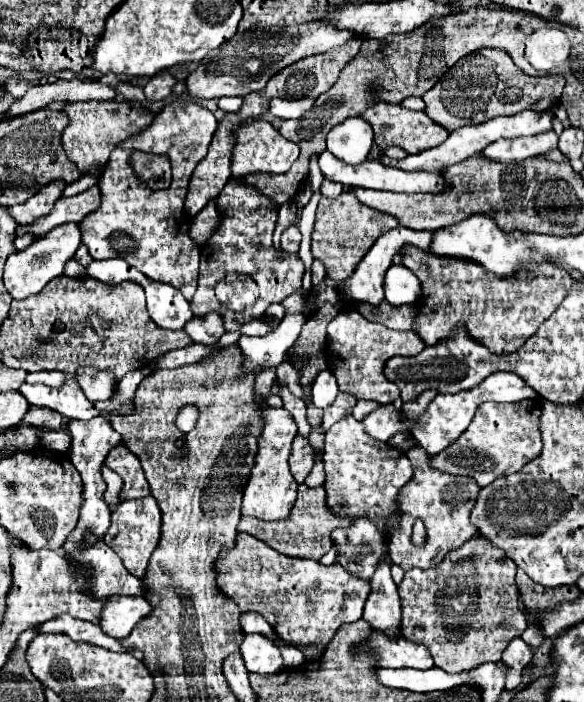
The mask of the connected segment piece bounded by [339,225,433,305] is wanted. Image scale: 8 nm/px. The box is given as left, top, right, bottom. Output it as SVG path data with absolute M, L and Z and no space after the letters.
M395 227L393 231L389 233L383 233L375 243L373 247L369 249L369 253L361 259L361 263L357 265L355 271L342 282L339 287L340 296L347 301L353 301L353 303L369 303L369 305L381 305L381 301L385 299L385 293L383 293L383 279L385 279L385 273L387 269L391 267L393 263L393 257L399 253L399 249L402 249L405 245L415 246L423 251L427 251L431 243L431 235L433 231L413 231L413 229L407 229L407 227Z

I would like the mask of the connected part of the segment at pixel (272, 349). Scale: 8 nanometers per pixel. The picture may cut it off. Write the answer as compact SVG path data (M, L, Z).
M291 297L283 301L285 309L287 309L287 317L281 321L281 325L263 337L241 337L239 339L239 349L243 355L243 369L253 371L257 367L273 367L277 363L285 361L287 351L293 347L293 343L297 341L301 327L305 323L305 315L303 309L307 307L305 301L301 301L299 297Z

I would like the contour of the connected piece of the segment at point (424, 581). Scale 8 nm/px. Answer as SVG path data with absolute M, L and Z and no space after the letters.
M475 535L459 549L447 553L447 557L431 569L409 569L399 583L399 597L403 607L401 633L411 641L425 645L435 665L447 673L463 673L477 665L499 661L511 639L521 637L527 627L527 617L519 607L519 589L515 583L515 573L515 563L505 557L501 549L489 545L489 541L485 541L485 537L481 535Z

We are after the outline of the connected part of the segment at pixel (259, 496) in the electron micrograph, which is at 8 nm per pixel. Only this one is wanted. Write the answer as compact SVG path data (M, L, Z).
M261 403L261 413L263 413L263 431L261 431L259 445L257 445L255 465L243 489L241 513L263 519L263 521L279 521L291 513L295 499L297 499L297 481L293 479L289 471L289 463L287 463L297 427L295 427L293 417L285 409L267 407L265 403Z

